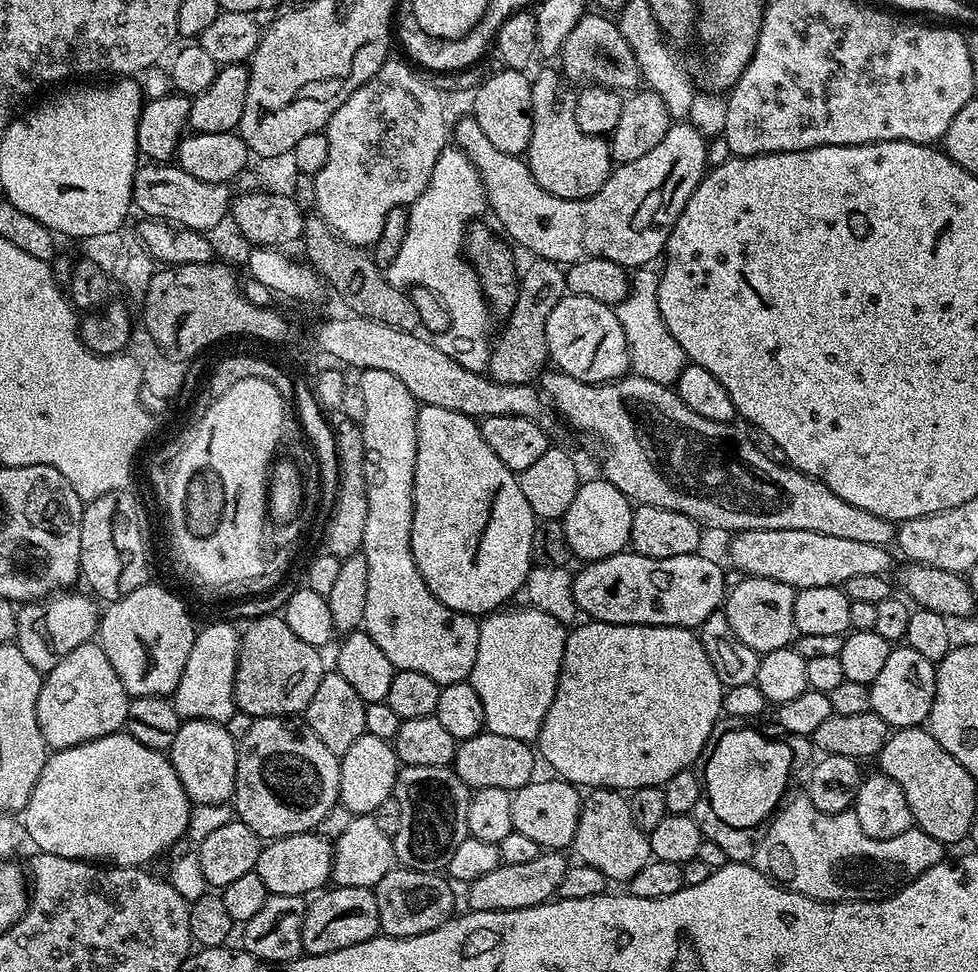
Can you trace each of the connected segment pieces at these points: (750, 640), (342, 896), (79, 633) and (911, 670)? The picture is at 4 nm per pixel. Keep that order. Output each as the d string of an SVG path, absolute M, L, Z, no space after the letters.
M744 576L736 585L727 589L722 610L730 621L730 626L750 650L758 653L773 652L787 648L797 635L794 626L794 602L797 589L786 582L774 582L774 578Z
M332 886L321 891L309 903L306 918L302 922L302 946L309 956L334 954L334 950L358 946L358 942L373 940L379 935L378 898L373 889L362 886Z
M61 590L42 600L28 602L18 612L18 634L14 643L22 650L22 655L41 674L46 674L66 654L78 650L78 646L89 643L97 635L101 609L96 609L97 601L91 595L72 590Z
M907 646L893 647L878 678L870 686L872 711L888 723L889 729L915 728L927 721L936 693L936 664Z

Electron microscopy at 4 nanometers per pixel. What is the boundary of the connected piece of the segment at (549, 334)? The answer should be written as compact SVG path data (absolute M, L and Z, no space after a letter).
M565 294L558 306L550 310L550 318L546 318L546 346L549 361L559 371L565 372L570 378L578 378L584 384L605 384L611 380L621 380L630 372L626 330L622 330L622 322L618 322L615 307L594 302L594 298Z

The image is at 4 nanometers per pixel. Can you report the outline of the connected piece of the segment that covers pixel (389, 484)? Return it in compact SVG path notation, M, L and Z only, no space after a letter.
M363 369L359 373L358 387L366 401L366 418L362 425L364 439L364 473L366 474L366 534L362 534L363 554L368 567L366 586L366 614L363 631L378 642L382 654L390 658L397 670L418 670L434 678L441 686L463 684L474 670L474 658L478 658L478 634L480 625L477 617L464 612L450 610L426 586L418 566L414 562L410 534L414 518L414 466L416 465L416 413L418 402L394 374L387 370Z

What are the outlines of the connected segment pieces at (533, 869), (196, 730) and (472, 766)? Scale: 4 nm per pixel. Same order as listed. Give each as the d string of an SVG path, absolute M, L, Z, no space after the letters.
M544 850L530 862L522 862L519 866L501 864L499 868L490 870L490 874L482 874L482 878L467 885L467 907L474 912L505 912L547 904L556 896L558 886L570 866L569 861L564 861L560 856L563 855L559 851Z
M186 720L181 723L170 749L170 759L193 805L224 804L233 799L237 747L238 741L223 724L209 720Z
M485 730L474 738L466 738L457 743L456 757L452 759L451 767L469 790L497 788L513 793L517 788L532 783L537 775L536 760L538 764L537 753L529 741L506 738L502 734Z

